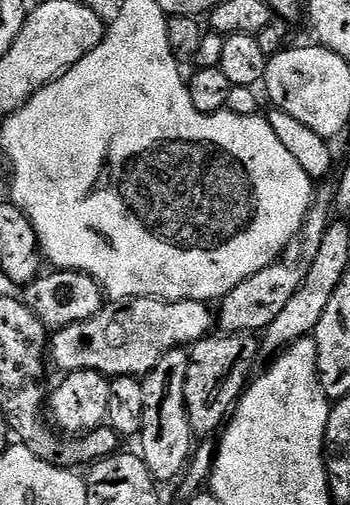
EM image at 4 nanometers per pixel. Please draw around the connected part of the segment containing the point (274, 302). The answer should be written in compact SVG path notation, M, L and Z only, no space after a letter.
M316 200L307 213L305 223L301 227L299 236L283 251L280 260L269 267L257 271L257 275L249 275L233 291L226 293L217 305L217 325L223 333L262 334L264 329L281 315L281 310L293 295L297 295L297 287L309 275L309 267L313 267L313 258L321 248L321 239L325 239L325 231L331 226L332 210L323 201Z

